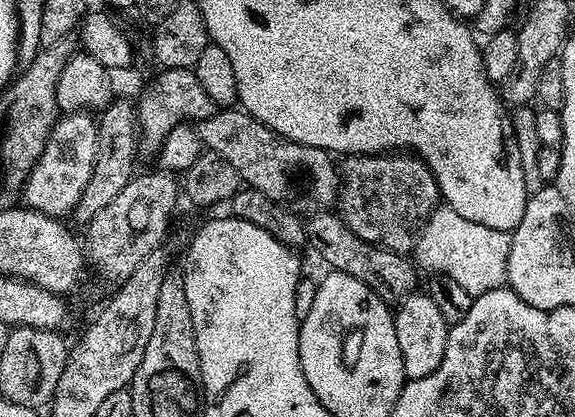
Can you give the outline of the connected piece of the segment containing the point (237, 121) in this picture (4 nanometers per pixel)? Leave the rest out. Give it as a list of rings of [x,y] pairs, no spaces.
[[[239,107],[220,108],[212,117],[204,117],[198,122],[197,128],[204,150],[221,155],[221,159],[229,159],[240,182],[269,195],[269,199],[282,202],[283,173],[295,173],[298,169],[304,169],[305,172],[311,173],[311,193],[320,201],[320,206],[330,206],[336,200],[339,171],[336,162],[331,162],[334,160],[327,150],[285,139],[280,133],[258,121],[252,113]]]

